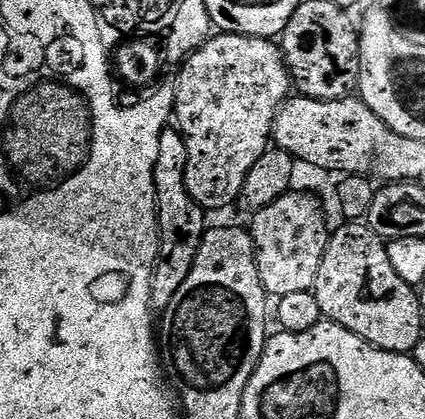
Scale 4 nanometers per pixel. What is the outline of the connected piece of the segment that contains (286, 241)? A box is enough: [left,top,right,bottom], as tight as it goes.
[250,191,330,299]

